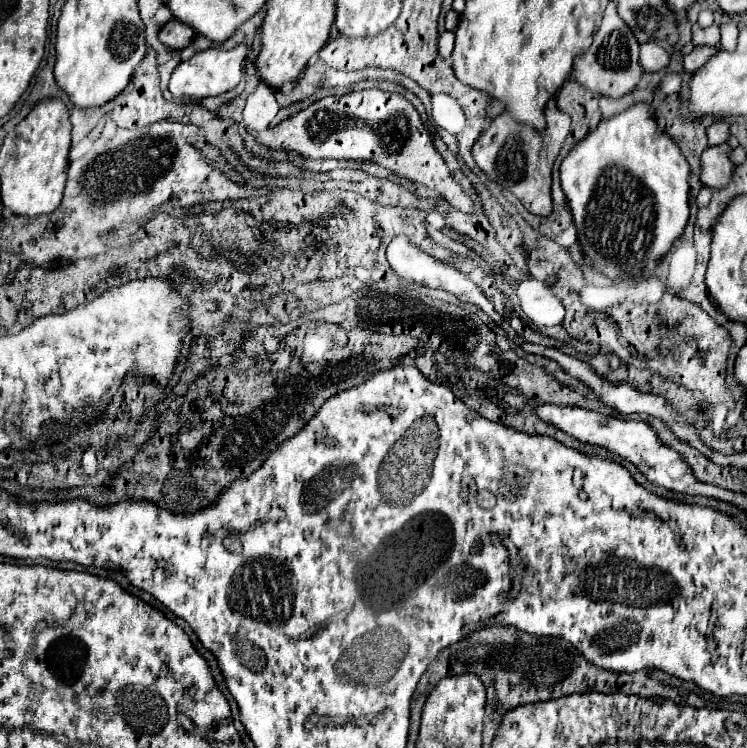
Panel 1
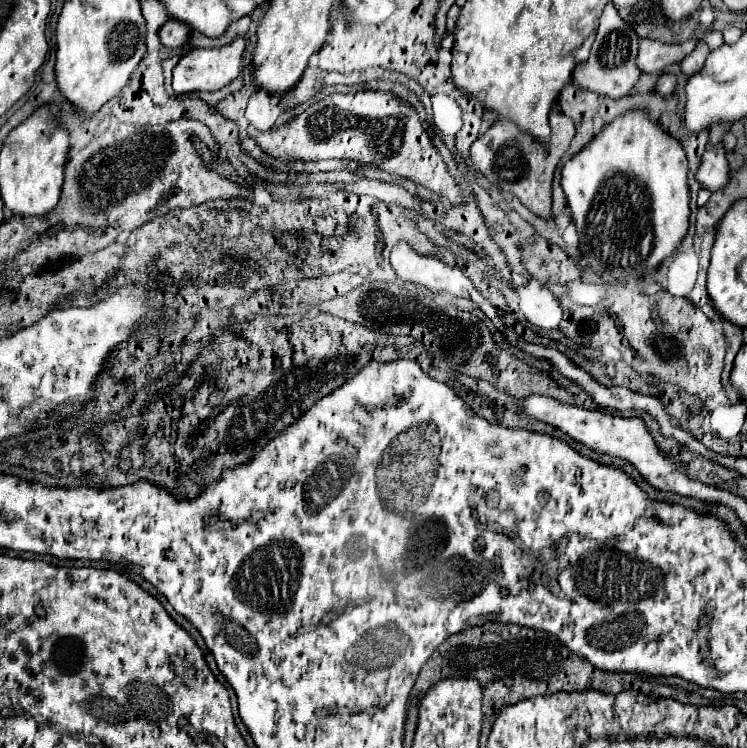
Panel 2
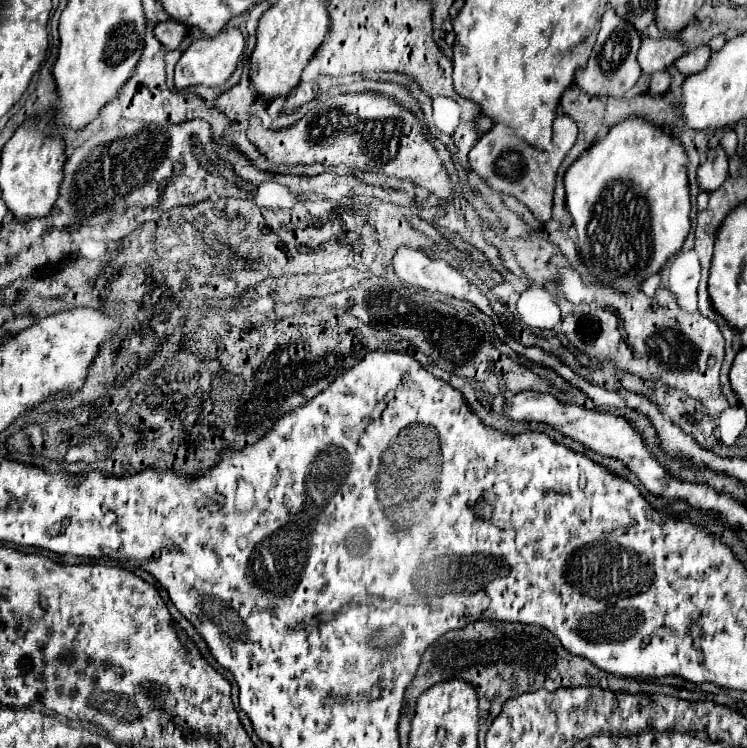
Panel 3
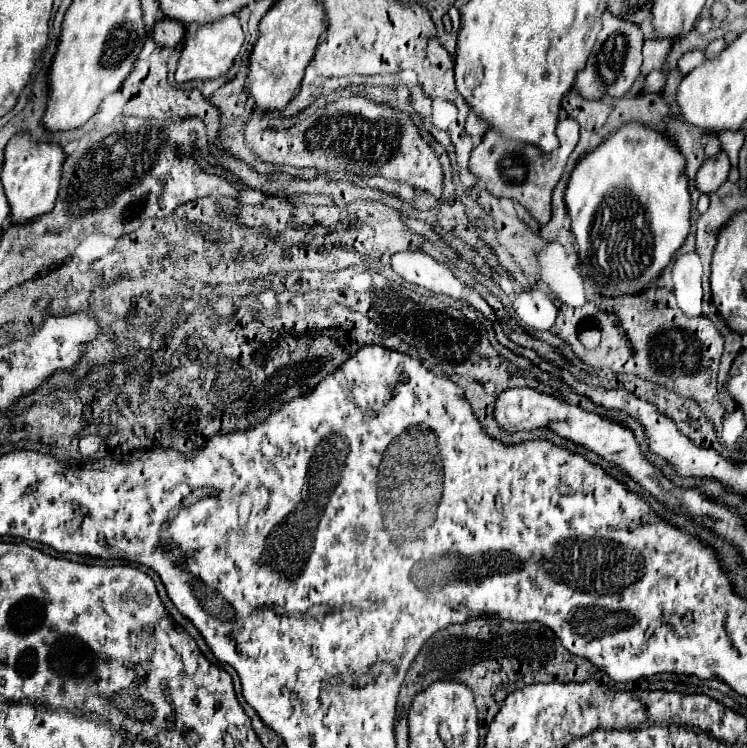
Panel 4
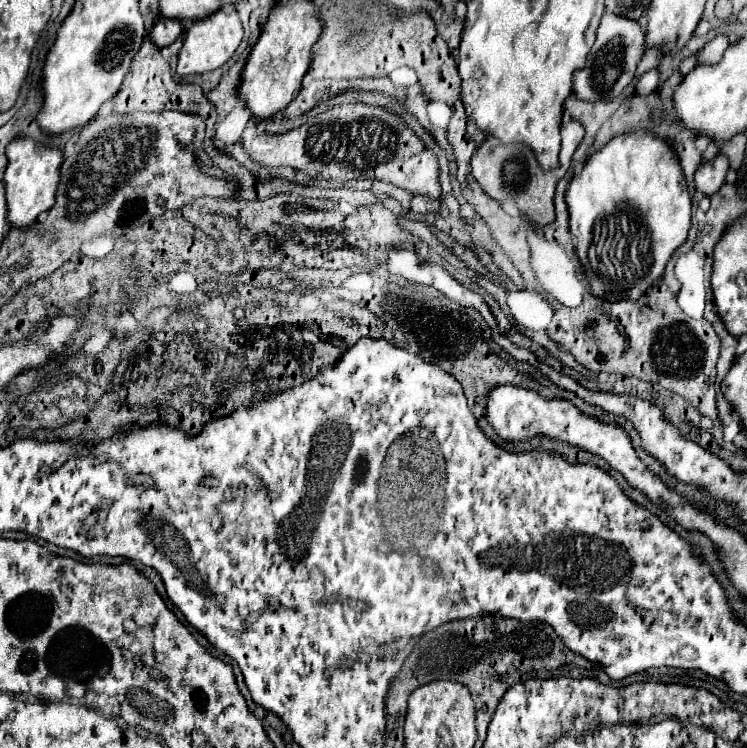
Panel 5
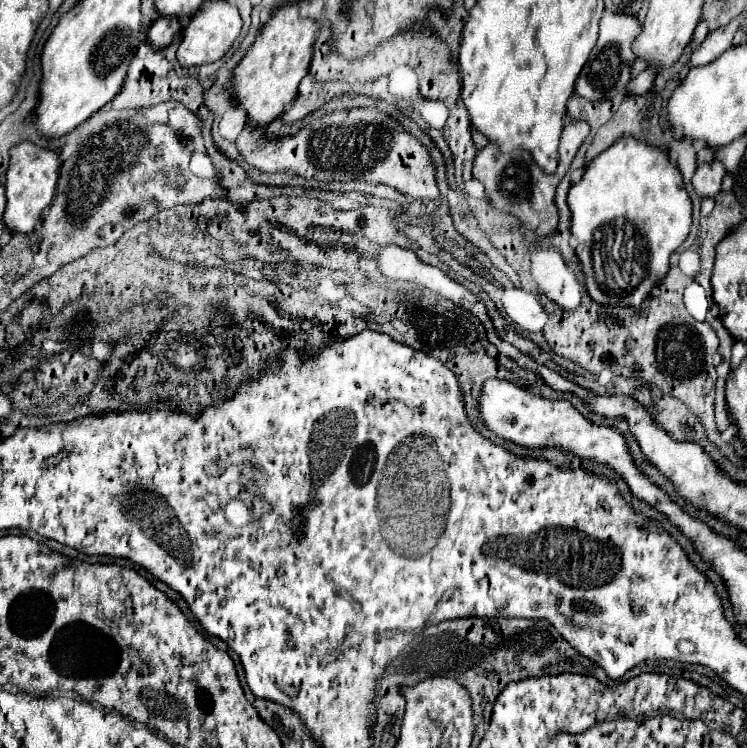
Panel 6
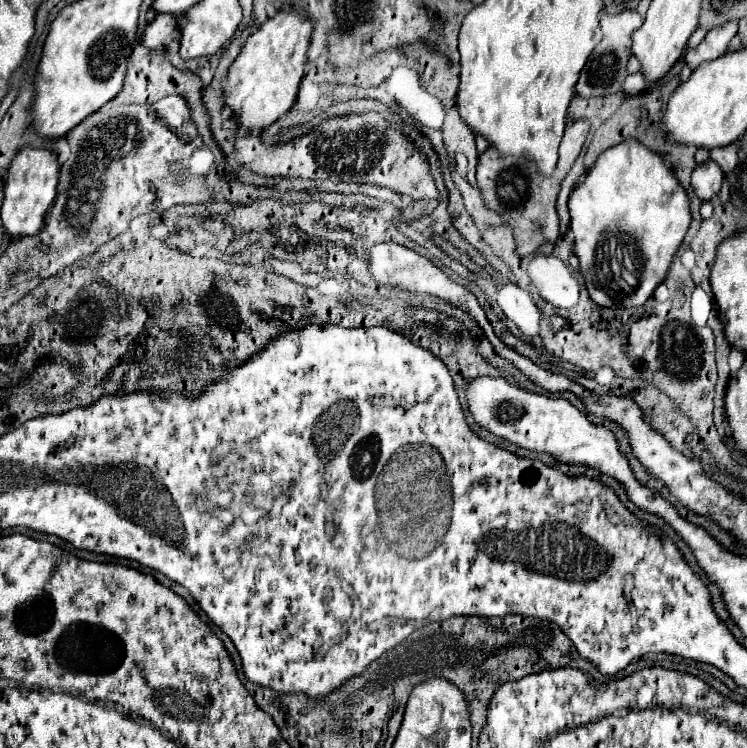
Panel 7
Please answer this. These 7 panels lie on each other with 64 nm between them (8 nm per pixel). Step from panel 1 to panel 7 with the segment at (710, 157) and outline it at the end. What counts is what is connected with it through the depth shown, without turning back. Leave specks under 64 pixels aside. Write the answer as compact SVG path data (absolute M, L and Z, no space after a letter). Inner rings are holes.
M712 160L696 166L696 170L692 172L692 188L700 200L712 200L720 192L722 180L724 180L722 168Z

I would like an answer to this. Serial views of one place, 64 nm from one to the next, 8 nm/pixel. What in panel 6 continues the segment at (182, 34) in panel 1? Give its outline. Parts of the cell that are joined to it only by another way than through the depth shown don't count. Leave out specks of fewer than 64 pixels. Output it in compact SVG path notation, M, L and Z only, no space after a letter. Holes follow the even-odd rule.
M160 16L156 22L152 22L148 34L146 34L146 40L148 44L152 44L152 48L156 50L162 50L166 48L174 36L180 32L180 22L178 18L172 18L172 16Z

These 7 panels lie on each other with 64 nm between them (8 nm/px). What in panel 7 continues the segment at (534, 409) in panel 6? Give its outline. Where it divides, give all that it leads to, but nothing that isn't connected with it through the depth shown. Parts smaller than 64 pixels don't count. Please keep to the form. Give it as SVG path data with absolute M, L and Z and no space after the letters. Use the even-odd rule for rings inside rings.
M490 376L470 378L466 384L466 398L468 398L470 414L474 416L476 424L480 424L484 430L488 430L494 436L504 438L520 448L550 454L558 462L582 464L582 466L596 468L602 474L616 478L626 488L628 498L640 510L646 510L650 514L664 518L664 498L660 494L654 494L650 488L642 486L634 478L634 474L628 466L628 460L618 450L616 436L608 428L592 424L568 400L534 394L516 384L510 384L504 378L490 378Z

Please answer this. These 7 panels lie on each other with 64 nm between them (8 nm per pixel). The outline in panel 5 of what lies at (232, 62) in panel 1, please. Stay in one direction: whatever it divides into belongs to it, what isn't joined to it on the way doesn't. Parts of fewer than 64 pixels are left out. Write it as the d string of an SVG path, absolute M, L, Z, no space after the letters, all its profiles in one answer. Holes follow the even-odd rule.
M222 8L220 12L214 12L204 20L196 20L184 34L184 44L178 54L178 68L176 68L178 76L202 74L202 72L220 68L236 52L238 44L242 42L242 36L244 36L244 30L242 30L238 12L234 8Z

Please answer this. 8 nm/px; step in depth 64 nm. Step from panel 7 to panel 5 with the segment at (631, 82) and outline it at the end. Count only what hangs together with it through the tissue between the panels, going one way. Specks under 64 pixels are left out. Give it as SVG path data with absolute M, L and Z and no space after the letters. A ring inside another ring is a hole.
M648 70L636 82L636 94L652 94L658 90L658 70Z

